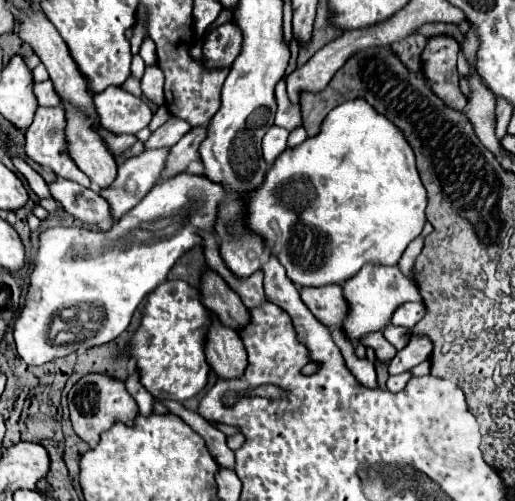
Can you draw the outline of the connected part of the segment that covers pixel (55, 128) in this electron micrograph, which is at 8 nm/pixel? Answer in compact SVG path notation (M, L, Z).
M60 106L38 108L32 126L26 130L26 156L38 162L42 168L50 168L56 176L74 180L90 188L90 178L76 168L66 152L64 128L66 116Z

